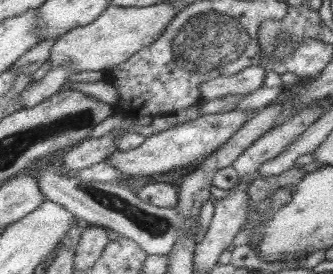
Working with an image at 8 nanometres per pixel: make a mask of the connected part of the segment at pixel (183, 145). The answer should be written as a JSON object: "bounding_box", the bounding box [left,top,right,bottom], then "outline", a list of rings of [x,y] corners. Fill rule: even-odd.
{"bounding_box":[105,109,255,176],"outline":[[[235,109],[224,113],[206,114],[190,122],[175,125],[153,136],[145,137],[143,145],[127,151],[117,150],[105,160],[118,168],[122,174],[137,174],[137,176],[169,173],[176,168],[181,168],[181,166],[186,167],[197,161],[203,162],[212,153],[215,154],[221,145],[232,139],[232,136],[255,111],[238,111]]]}

